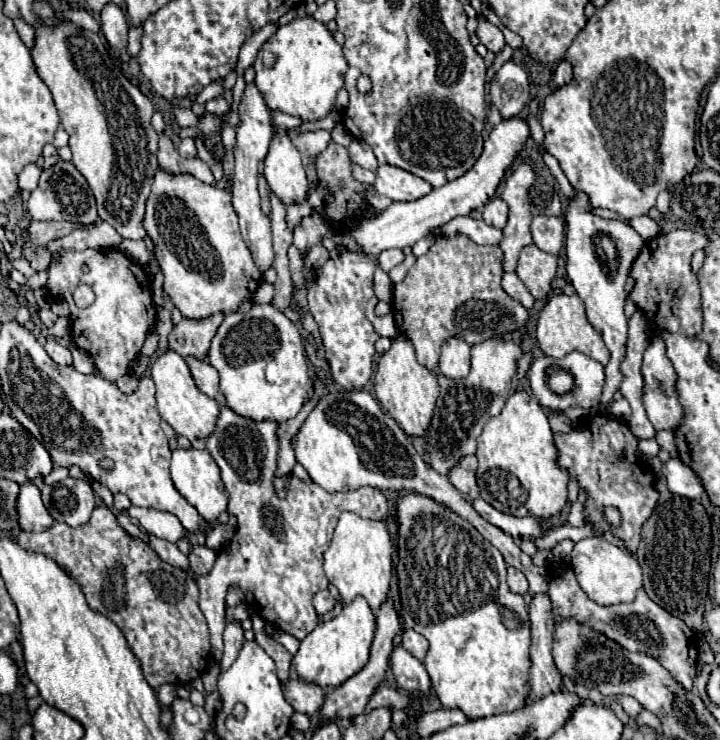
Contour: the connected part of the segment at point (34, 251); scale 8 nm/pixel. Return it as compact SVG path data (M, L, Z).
M32 221L26 229L28 235L22 245L22 257L30 263L34 271L46 271L52 259L48 243L52 239L68 235L76 227L78 227L76 223L68 221Z

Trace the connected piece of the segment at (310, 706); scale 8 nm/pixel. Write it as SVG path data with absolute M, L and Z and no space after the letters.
M288 679L284 685L286 701L300 713L314 715L324 703L324 691L316 683L306 683L302 679Z

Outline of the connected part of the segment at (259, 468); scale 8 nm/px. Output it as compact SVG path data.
M222 405L216 429L206 439L206 449L222 471L222 481L230 493L228 513L238 517L236 535L230 543L234 559L216 559L206 577L198 577L200 609L206 615L212 639L212 655L220 661L223 655L225 630L225 597L230 585L238 585L252 611L266 621L272 621L280 631L298 637L300 641L318 625L318 615L312 607L312 597L318 589L326 589L328 579L322 569L322 555L328 549L336 521L342 511L354 511L364 519L386 519L388 501L380 489L360 487L346 493L328 493L316 483L290 483L286 499L278 499L274 489L278 469L278 423L252 421L230 407Z

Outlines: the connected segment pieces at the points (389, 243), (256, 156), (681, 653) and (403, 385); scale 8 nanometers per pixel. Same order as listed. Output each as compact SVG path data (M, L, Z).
M516 117L504 119L500 125L492 129L492 133L484 143L484 151L480 159L466 175L446 183L444 187L432 189L428 195L416 201L392 203L386 211L382 211L374 219L360 219L360 223L354 223L350 227L348 231L350 237L354 237L354 241L358 243L364 255L380 255L384 249L390 247L398 247L398 249L412 247L416 241L424 239L428 231L448 223L450 219L458 215L470 215L470 211L474 209L482 209L484 203L488 203L494 197L498 183L502 181L506 169L514 163L516 155L524 149L528 137L530 137L528 119L516 119Z
M246 85L242 103L238 107L238 113L242 117L240 127L236 129L236 165L234 165L234 185L232 185L232 207L240 219L240 231L242 237L252 251L252 257L256 259L258 267L266 271L274 261L274 249L272 249L272 235L270 235L270 217L262 213L260 209L260 197L258 197L258 163L266 157L274 129L270 125L270 109L266 107L260 91L254 85Z
M560 563L554 569L554 577L550 581L548 587L548 597L552 599L552 617L556 621L556 625L560 625L566 619L572 619L580 625L588 625L594 631L604 633L608 639L612 639L614 643L622 645L628 651L636 651L636 653L646 653L654 659L658 659L672 675L674 679L684 687L684 689L692 689L694 677L696 677L696 641L694 641L694 633L688 629L688 625L670 615L668 611L664 611L662 607L658 607L644 589L638 591L636 599L632 603L620 603L620 605L598 605L592 599L588 599L588 595L584 595L584 591L580 589L574 571L570 565Z
M396 339L390 351L386 351L380 357L376 377L374 377L374 391L382 409L400 425L400 429L406 435L424 437L424 431L428 431L436 409L438 383L436 383L436 377L416 361L414 347L410 341Z

